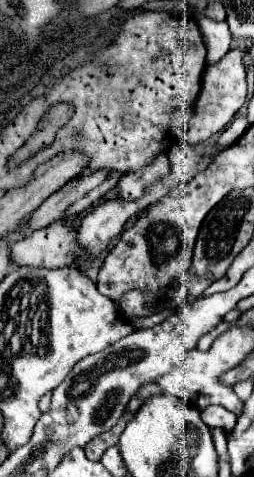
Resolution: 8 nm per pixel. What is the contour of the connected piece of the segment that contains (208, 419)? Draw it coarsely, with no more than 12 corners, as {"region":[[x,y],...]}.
{"region":[[210,405],[202,411],[208,427],[220,427],[230,433],[236,415],[228,409]]}

